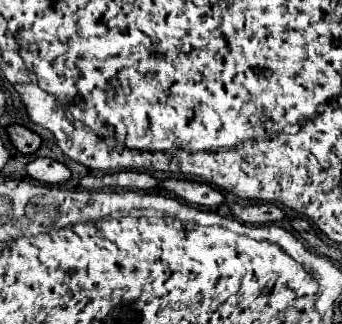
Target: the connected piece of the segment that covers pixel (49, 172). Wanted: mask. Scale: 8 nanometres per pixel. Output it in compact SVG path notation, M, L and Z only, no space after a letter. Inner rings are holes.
M36 158L28 164L28 174L42 184L60 184L72 178L72 172L62 162L52 158Z

